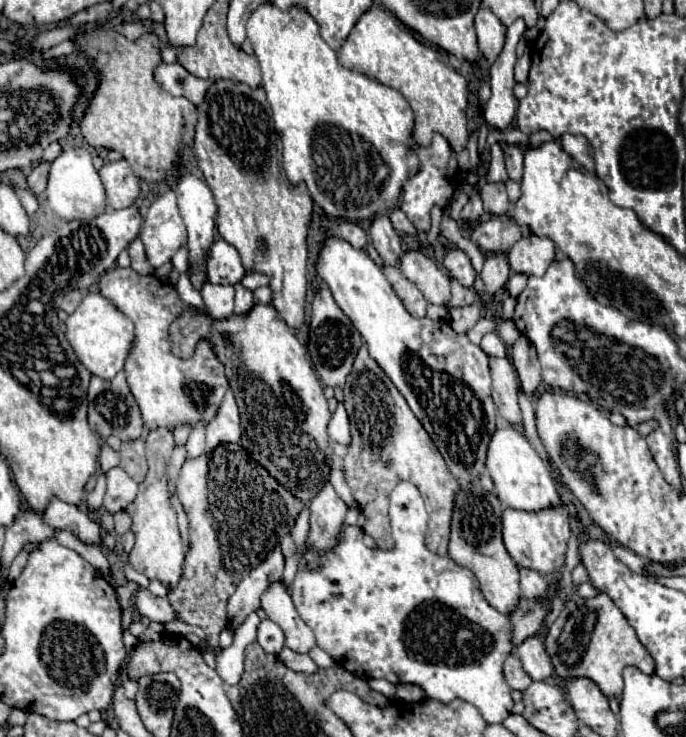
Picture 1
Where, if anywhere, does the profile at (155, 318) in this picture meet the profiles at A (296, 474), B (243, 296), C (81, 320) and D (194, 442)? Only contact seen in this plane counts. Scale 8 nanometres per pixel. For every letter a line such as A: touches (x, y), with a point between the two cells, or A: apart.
A: touches (195, 349)
B: apart
C: touches (125, 316)
D: touches (202, 419)

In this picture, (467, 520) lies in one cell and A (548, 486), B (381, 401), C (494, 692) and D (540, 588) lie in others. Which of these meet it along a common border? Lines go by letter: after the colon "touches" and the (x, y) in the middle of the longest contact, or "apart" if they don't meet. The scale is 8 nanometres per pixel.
A: touches (499, 497)
B: touches (450, 520)
C: touches (478, 583)
D: touches (518, 582)

